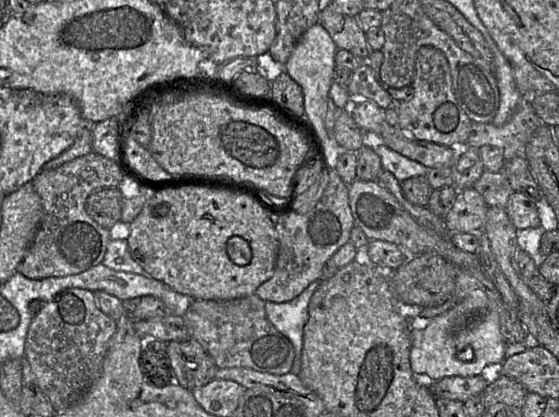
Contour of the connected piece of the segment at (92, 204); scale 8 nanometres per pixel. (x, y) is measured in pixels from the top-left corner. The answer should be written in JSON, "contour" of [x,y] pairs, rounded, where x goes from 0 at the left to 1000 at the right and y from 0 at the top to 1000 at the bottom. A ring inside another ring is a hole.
{"contour":[[[211,451],[181,453],[154,477],[154,508],[181,544],[204,552],[213,542],[220,482]]]}

